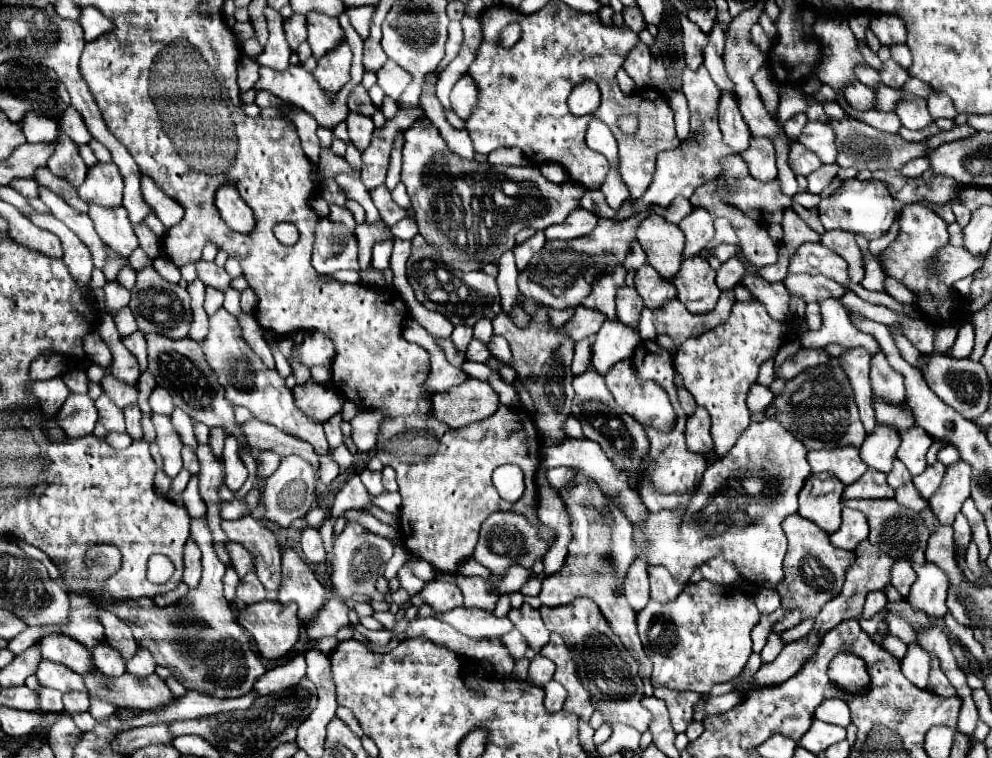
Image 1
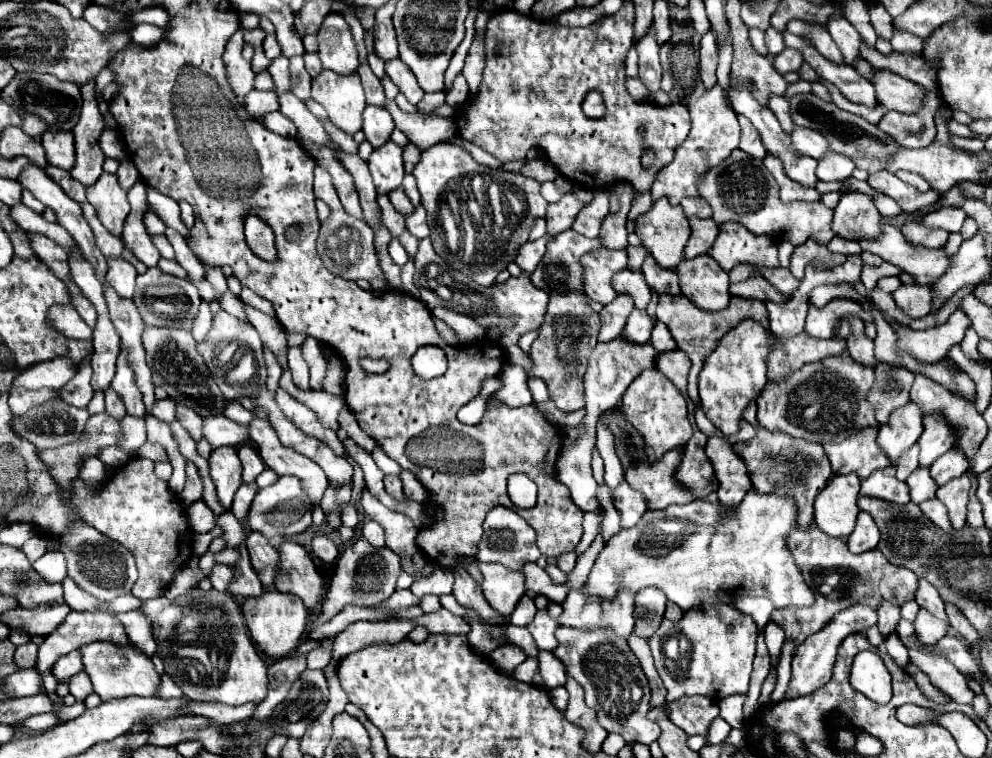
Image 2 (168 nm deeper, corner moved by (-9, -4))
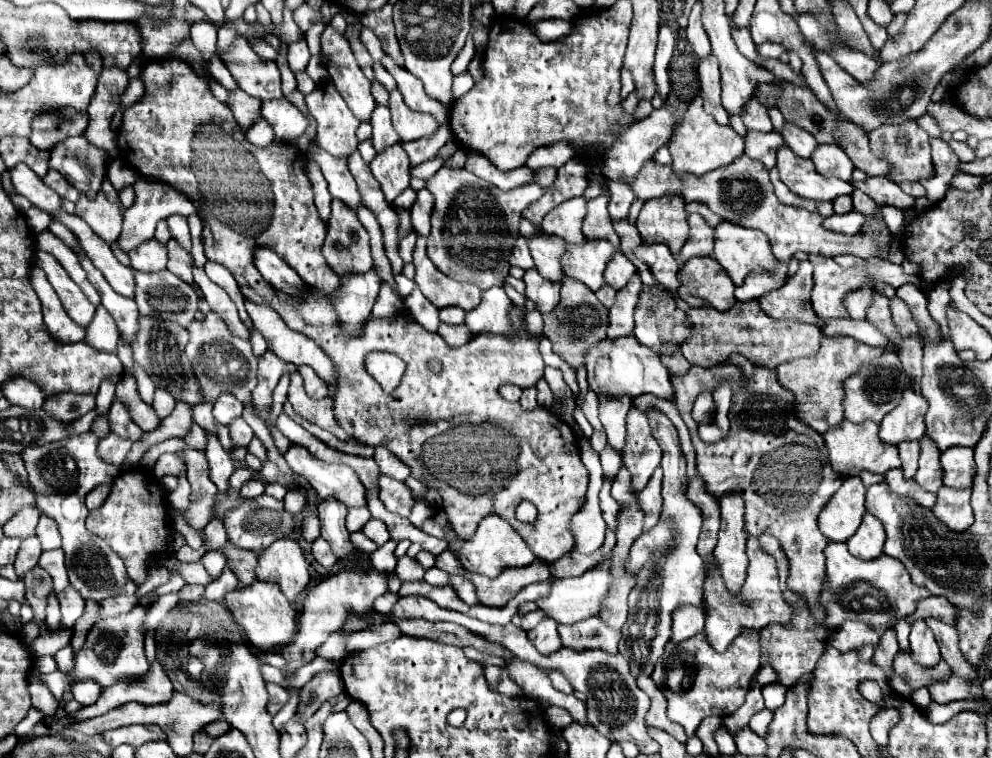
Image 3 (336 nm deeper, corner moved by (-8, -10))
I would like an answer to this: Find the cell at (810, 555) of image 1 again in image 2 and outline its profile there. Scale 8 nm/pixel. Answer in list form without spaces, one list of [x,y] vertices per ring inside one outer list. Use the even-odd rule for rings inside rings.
[[[796,526],[786,536],[786,544],[794,556],[796,566],[804,574],[806,584],[814,588],[814,580],[816,580],[816,594],[820,596],[820,600],[816,600],[816,608],[808,608],[802,614],[798,614],[800,616],[798,622],[784,622],[784,618],[786,618],[784,614],[782,614],[782,618],[770,616],[772,622],[776,622],[778,626],[784,628],[786,640],[792,640],[796,646],[802,644],[802,640],[806,640],[810,634],[822,630],[838,612],[842,612],[854,604],[860,604],[864,598],[866,598],[866,604],[870,604],[872,608],[878,608],[880,600],[904,604],[908,600],[914,600],[914,596],[916,596],[916,590],[918,590],[916,574],[910,572],[908,568],[894,566],[892,562],[888,562],[878,548],[856,556],[856,554],[848,552],[846,540],[832,538],[832,536],[824,534],[822,530],[818,530],[816,526],[812,526],[808,530],[802,530]],[[832,554],[840,554],[840,566],[836,566],[836,558],[832,558]]]

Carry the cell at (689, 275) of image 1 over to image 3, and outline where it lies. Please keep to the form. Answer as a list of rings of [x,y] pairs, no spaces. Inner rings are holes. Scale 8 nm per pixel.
[[[691,258],[679,270],[679,298],[689,306],[729,310],[735,304],[735,284],[713,258]]]

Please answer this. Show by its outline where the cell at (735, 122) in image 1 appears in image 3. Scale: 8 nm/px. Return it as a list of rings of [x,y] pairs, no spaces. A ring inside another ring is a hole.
[[[747,130],[745,134],[745,154],[753,160],[759,160],[765,170],[775,166],[775,150],[783,146],[783,138],[777,132],[759,134],[757,130]]]

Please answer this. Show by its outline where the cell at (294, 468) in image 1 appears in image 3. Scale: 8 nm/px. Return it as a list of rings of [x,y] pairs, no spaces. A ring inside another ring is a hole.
[[[217,494],[215,496],[215,514],[223,516],[229,540],[233,540],[235,546],[247,548],[253,552],[265,550],[277,538],[291,536],[299,528],[299,522],[295,520],[295,516],[283,508],[283,502],[275,500],[267,494],[261,494],[259,498],[253,498],[253,500],[243,500],[239,494]]]

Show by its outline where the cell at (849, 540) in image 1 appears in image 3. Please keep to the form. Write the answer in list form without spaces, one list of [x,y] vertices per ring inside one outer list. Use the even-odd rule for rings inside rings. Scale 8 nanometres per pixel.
[[[865,514],[857,532],[847,540],[847,546],[853,556],[861,560],[873,560],[883,554],[883,542],[885,542],[883,524],[875,516]]]

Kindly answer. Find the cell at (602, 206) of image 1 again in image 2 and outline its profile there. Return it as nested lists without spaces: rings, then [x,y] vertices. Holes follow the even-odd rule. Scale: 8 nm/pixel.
[[[566,194],[560,202],[550,204],[546,212],[546,234],[554,236],[572,228],[572,222],[580,210],[582,204],[572,194]]]

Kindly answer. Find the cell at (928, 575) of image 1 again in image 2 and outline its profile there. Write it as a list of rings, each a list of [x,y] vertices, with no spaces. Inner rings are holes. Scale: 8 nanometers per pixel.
[[[922,608],[914,620],[914,632],[922,646],[934,646],[940,638],[946,636],[948,630],[942,620],[938,620],[936,616],[930,616],[930,612]]]

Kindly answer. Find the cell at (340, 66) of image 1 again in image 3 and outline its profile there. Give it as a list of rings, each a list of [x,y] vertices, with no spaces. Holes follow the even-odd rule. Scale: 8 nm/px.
[[[333,82],[317,86],[305,96],[309,114],[317,122],[315,142],[333,156],[349,156],[357,148],[357,128],[361,120],[349,110]]]

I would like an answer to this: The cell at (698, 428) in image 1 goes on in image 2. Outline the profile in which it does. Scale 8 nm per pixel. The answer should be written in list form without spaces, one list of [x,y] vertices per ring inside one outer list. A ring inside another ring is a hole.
[[[708,438],[708,456],[720,482],[718,500],[724,508],[732,510],[744,500],[748,488],[752,488],[746,466],[732,452],[732,446],[722,438]]]

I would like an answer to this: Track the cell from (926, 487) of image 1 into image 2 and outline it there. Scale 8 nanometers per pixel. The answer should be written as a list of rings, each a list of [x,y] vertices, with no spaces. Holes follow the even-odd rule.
[[[948,450],[930,466],[930,474],[940,486],[966,472],[968,472],[968,458],[960,450]]]

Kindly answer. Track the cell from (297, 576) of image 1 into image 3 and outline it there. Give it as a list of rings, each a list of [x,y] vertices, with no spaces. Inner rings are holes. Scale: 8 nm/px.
[[[281,538],[259,554],[257,578],[261,582],[279,584],[289,602],[297,604],[311,582],[307,568],[309,564],[299,544],[291,538]]]

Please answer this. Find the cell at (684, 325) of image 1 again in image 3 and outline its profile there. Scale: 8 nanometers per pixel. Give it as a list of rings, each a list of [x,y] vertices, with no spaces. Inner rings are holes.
[[[673,296],[679,310],[689,316],[691,322],[691,336],[681,342],[679,350],[687,358],[689,364],[697,364],[701,368],[713,368],[727,360],[729,354],[737,352],[751,360],[755,366],[765,366],[775,370],[781,362],[789,362],[793,358],[807,358],[817,354],[821,346],[821,330],[817,332],[815,324],[801,324],[801,322],[781,322],[769,318],[757,300],[749,302],[735,302],[733,308],[719,312],[709,306],[705,308],[691,308],[679,296]]]

